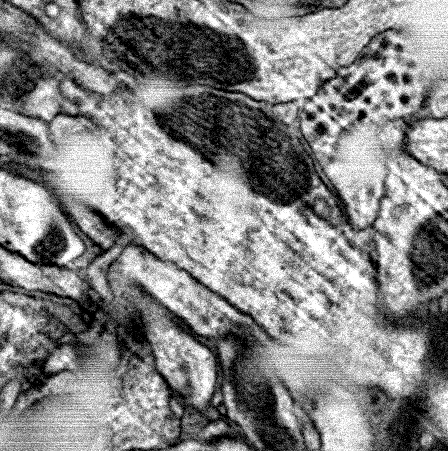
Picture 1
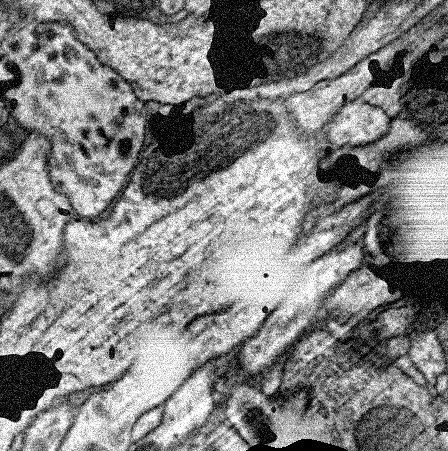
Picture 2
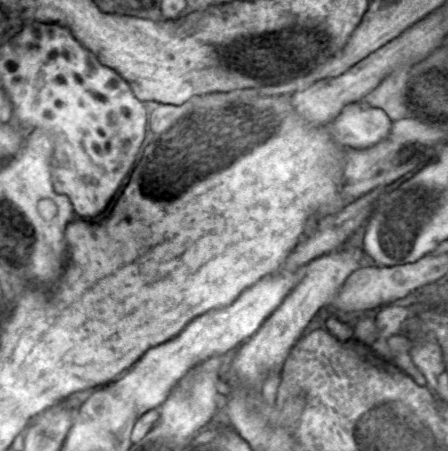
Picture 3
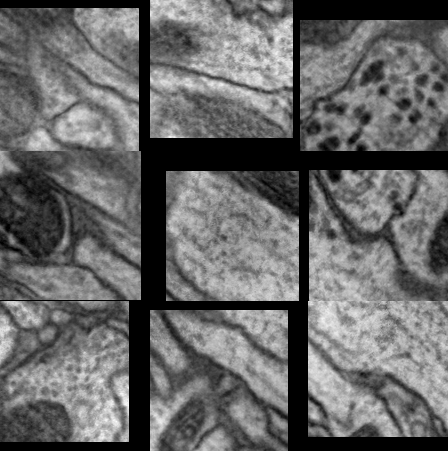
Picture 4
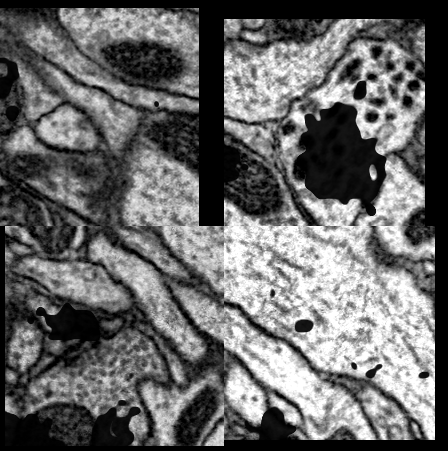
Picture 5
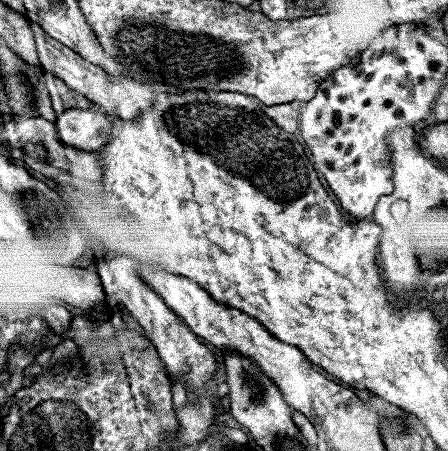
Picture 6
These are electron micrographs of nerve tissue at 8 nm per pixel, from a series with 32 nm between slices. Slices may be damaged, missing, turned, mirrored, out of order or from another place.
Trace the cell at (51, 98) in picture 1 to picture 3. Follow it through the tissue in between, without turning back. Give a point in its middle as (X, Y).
(390, 95)

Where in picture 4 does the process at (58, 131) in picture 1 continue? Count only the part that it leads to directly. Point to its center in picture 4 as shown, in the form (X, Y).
(85, 125)

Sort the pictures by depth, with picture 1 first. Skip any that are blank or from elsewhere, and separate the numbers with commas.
1, 6, 3, 2, 5, 4

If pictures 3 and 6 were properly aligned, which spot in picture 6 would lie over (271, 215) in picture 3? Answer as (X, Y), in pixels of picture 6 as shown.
(176, 215)

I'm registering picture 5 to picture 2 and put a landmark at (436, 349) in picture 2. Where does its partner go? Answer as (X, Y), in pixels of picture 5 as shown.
(15, 344)

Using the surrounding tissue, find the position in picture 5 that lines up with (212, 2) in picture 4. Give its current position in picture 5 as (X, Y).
(194, 23)

